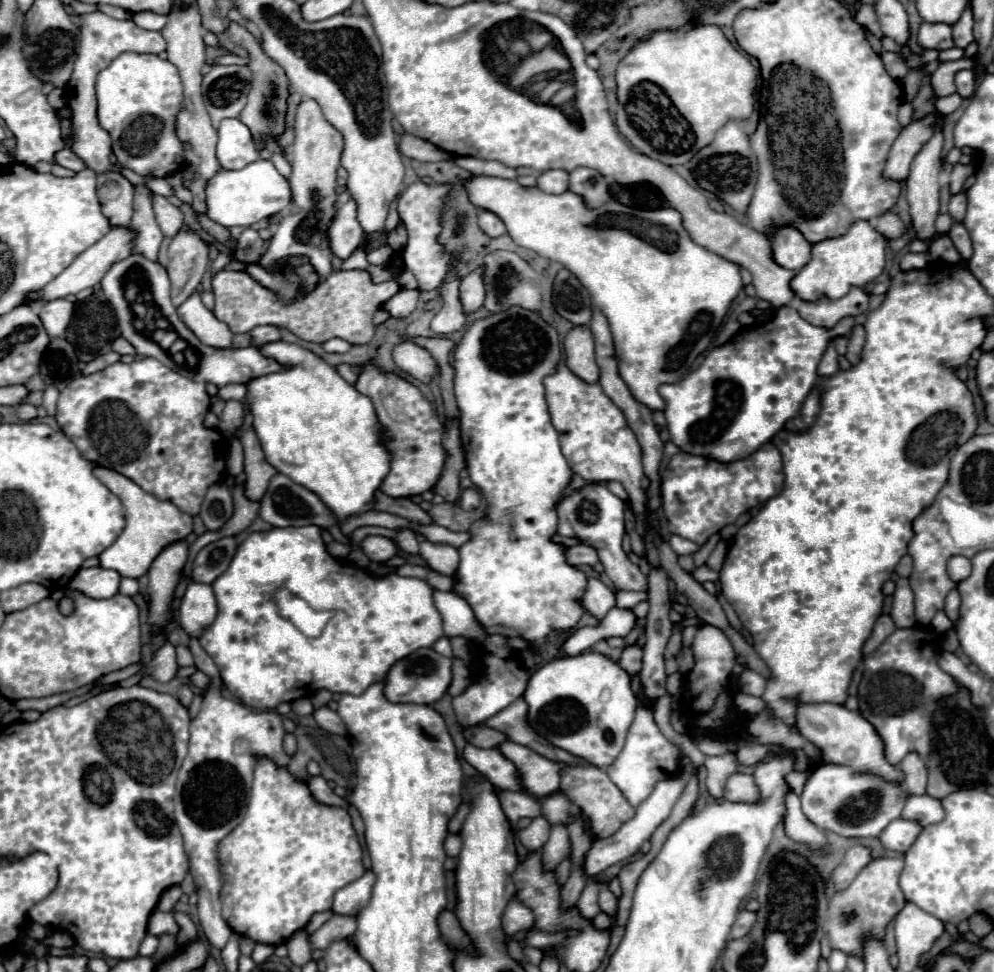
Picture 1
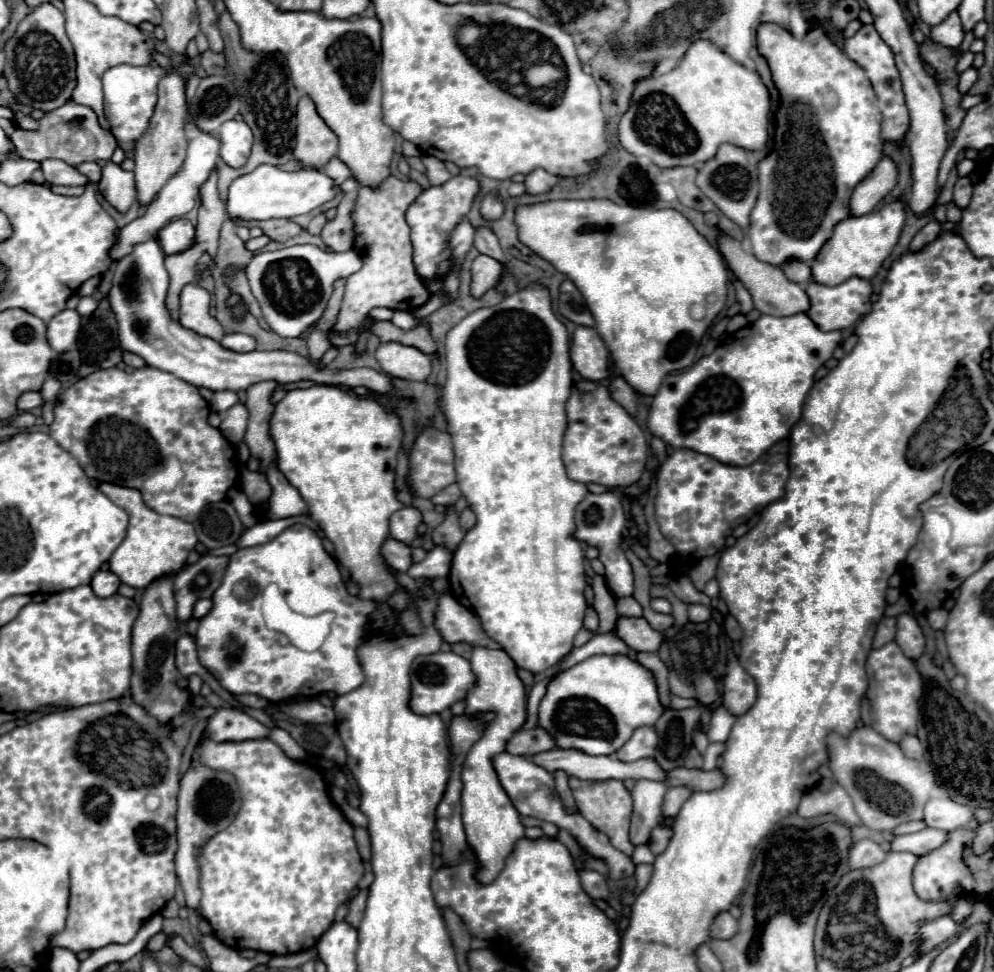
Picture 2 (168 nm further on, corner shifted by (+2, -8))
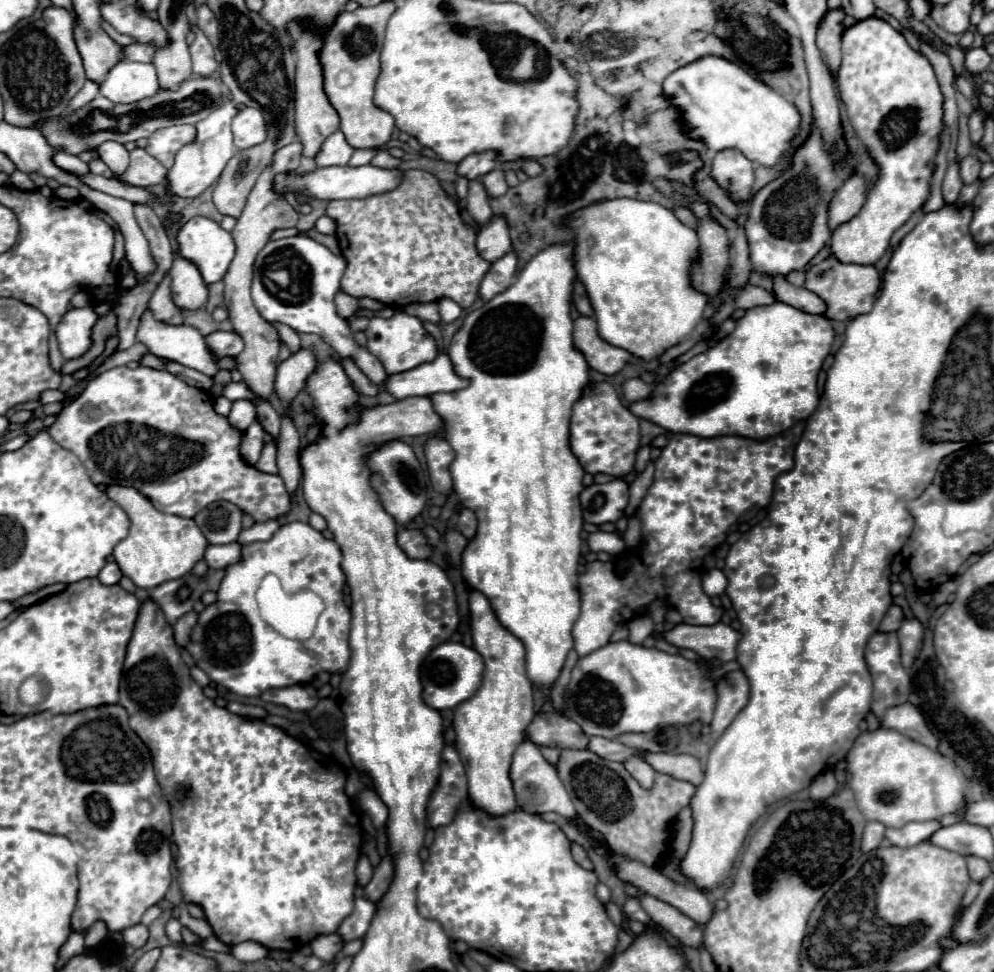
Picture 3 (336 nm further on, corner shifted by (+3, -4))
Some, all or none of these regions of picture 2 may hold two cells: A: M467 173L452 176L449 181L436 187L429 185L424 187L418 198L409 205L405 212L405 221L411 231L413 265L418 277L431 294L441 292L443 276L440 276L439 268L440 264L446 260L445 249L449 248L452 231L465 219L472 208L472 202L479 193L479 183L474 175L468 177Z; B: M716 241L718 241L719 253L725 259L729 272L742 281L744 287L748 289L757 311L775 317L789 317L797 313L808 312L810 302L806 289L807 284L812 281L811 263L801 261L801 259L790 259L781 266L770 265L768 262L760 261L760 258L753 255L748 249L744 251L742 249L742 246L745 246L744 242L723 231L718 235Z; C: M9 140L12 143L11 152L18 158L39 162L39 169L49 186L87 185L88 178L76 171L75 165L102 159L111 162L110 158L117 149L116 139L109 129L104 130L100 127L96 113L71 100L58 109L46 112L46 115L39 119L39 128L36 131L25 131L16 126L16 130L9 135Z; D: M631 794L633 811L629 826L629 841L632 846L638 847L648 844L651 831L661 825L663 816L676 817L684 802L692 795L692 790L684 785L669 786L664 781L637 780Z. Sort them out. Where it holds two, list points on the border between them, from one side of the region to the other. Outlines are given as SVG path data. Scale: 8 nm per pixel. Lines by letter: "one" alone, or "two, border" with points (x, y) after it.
A: one
B: two, border (781, 266), (783, 274), (789, 280), (806, 284)
C: two, border (38, 161), (50, 157), (63, 160), (74, 166)
D: two, border (669, 786), (663, 798), (663, 815)

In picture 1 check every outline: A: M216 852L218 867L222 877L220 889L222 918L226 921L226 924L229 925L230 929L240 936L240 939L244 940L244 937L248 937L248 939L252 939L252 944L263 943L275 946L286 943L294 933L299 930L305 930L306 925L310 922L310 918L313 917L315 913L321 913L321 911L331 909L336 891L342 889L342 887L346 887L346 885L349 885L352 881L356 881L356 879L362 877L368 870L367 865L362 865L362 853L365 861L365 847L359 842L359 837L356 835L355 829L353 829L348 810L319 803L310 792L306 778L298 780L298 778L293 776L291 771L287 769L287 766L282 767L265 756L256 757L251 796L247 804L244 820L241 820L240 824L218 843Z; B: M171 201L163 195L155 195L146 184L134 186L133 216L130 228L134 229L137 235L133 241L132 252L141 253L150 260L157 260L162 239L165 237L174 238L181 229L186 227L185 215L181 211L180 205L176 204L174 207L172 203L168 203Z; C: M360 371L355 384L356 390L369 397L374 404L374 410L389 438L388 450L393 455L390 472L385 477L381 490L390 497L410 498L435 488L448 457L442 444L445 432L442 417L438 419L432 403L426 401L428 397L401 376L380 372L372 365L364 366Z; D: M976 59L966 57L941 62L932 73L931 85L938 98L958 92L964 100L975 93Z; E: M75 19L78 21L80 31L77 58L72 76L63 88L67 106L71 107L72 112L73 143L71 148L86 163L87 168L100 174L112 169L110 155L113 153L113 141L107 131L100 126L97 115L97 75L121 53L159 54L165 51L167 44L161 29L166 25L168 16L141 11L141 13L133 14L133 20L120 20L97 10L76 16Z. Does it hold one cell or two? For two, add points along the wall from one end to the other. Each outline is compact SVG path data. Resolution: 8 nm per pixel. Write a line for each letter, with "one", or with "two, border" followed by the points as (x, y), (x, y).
A: one
B: two, border (155, 195), (152, 198), (154, 218), (165, 236)
C: one
D: two, border (975, 69), (961, 69), (954, 76), (956, 91)
E: two, border (132, 20), (143, 28), (160, 31)

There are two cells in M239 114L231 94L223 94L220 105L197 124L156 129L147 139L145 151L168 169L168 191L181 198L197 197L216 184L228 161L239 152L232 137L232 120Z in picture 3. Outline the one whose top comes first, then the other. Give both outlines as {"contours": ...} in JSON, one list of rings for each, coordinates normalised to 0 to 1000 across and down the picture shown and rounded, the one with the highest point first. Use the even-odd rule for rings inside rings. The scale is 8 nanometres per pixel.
{"contours":[[[[224,97],[221,108],[197,128],[198,140],[194,147],[185,149],[176,160],[175,169],[169,174],[169,197],[182,204],[198,203],[206,194],[217,189],[229,166],[240,156],[233,141],[233,123],[240,117],[232,97]]],[[[197,128],[174,129],[163,133],[157,133],[148,143],[146,155],[154,160],[157,166],[170,174],[176,165],[176,160],[185,149],[191,149],[198,140]]]]}

